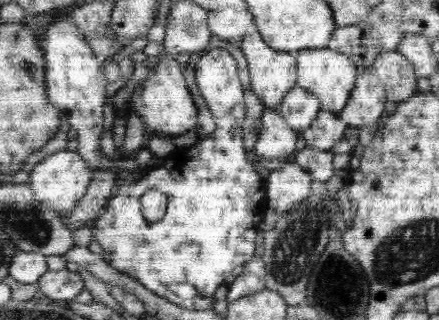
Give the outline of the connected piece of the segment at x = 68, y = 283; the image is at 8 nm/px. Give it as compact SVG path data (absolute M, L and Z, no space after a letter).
M65 267L59 271L47 270L38 279L38 290L45 295L46 300L69 301L83 291L83 278L76 268Z

